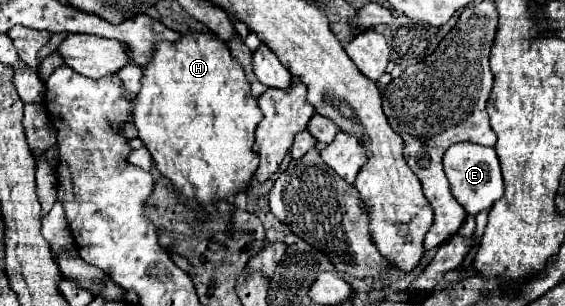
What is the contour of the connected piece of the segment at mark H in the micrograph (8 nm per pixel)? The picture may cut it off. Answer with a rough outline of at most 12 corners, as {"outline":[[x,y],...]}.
{"outline":[[158,41],[132,123],[212,213],[252,181],[258,101],[228,45]]}

